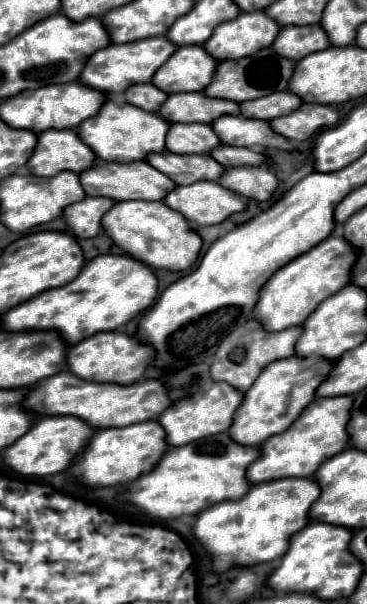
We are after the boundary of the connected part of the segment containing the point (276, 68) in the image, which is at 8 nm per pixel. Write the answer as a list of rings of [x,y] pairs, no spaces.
[[[263,48],[257,54],[247,56],[243,60],[225,60],[225,62],[219,62],[215,66],[213,80],[203,90],[203,94],[205,96],[211,96],[211,98],[233,100],[237,104],[239,102],[245,102],[245,100],[261,98],[261,96],[267,96],[267,94],[273,94],[273,92],[287,90],[287,84],[289,84],[289,78],[291,78],[293,68],[295,68],[295,62],[293,60],[287,60],[287,58],[277,56],[271,48]]]

